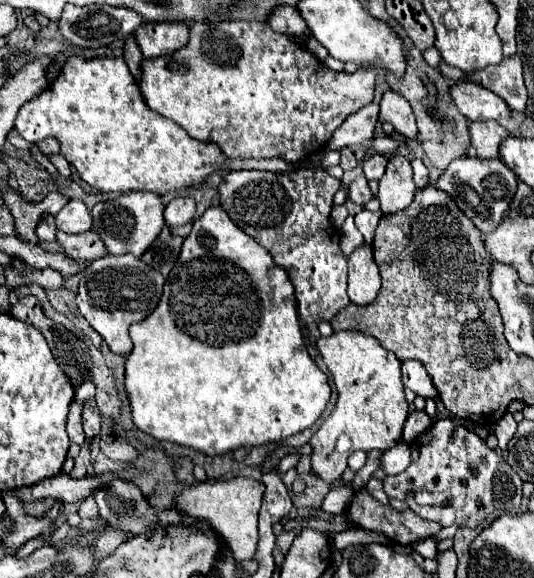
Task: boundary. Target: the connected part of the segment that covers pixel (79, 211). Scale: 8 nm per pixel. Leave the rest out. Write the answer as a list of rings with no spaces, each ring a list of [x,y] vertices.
[[[70,200],[58,214],[56,226],[66,234],[82,234],[92,228],[92,216],[82,200]]]

